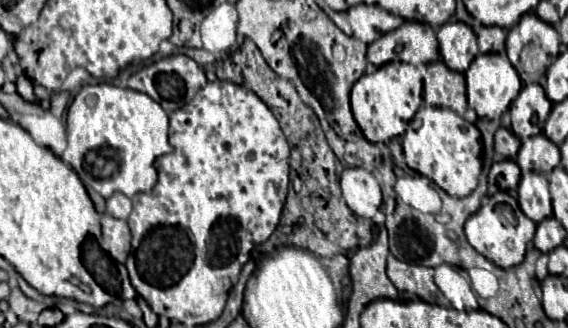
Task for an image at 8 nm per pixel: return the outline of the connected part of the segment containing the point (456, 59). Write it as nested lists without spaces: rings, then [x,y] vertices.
[[[446,22],[438,30],[440,56],[444,64],[456,72],[468,70],[470,62],[478,54],[476,36],[470,26],[462,22]]]

